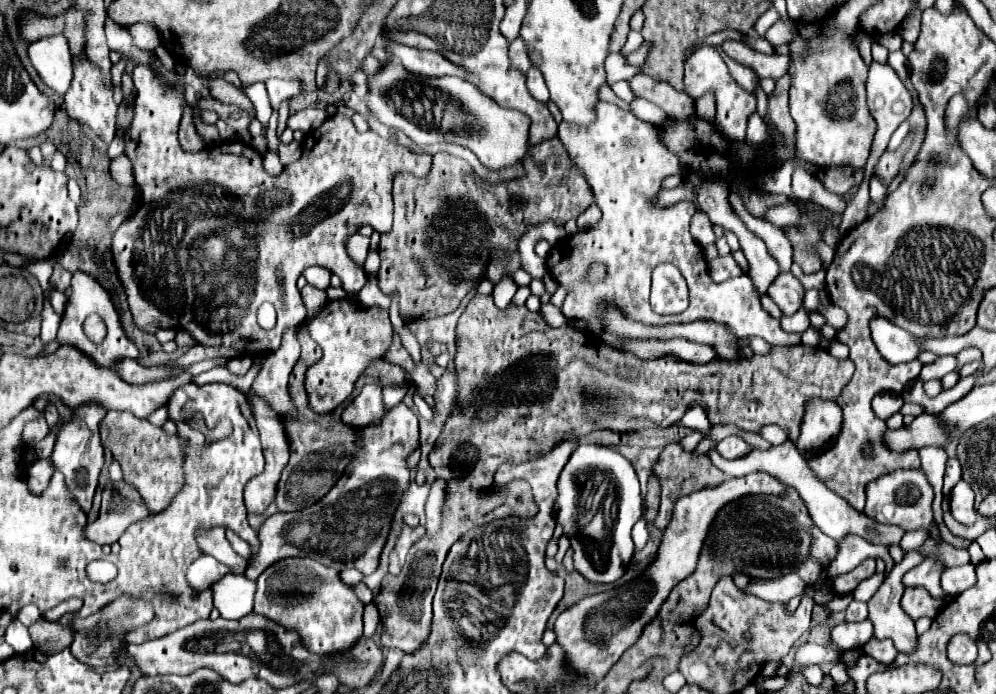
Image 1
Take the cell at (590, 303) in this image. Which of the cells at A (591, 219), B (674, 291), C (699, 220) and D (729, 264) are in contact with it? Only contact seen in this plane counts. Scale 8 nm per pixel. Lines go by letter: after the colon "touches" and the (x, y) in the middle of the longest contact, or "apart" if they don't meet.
A: touches (598, 222)
B: touches (650, 290)
C: touches (691, 233)
D: touches (719, 282)

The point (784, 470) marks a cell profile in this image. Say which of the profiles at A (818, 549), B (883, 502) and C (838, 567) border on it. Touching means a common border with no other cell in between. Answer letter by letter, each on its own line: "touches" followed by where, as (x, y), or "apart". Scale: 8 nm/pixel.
A: touches (824, 532)
B: touches (882, 522)
C: touches (862, 538)

